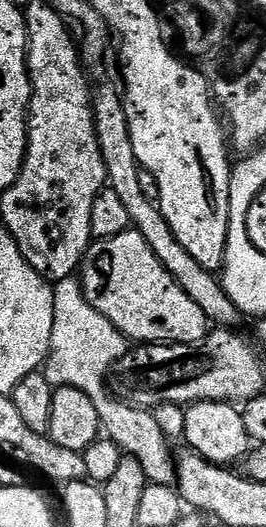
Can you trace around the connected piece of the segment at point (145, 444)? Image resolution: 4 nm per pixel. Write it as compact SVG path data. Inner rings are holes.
M76 276L53 285L53 326L49 352L45 354L43 366L45 378L54 387L83 391L83 395L95 403L95 411L99 411L104 436L114 441L122 454L137 459L149 479L172 478L175 473L175 455L169 451L170 442L155 423L152 412L148 408L118 399L107 384L109 370L123 356L126 348L125 334L118 331L95 307L91 307Z

